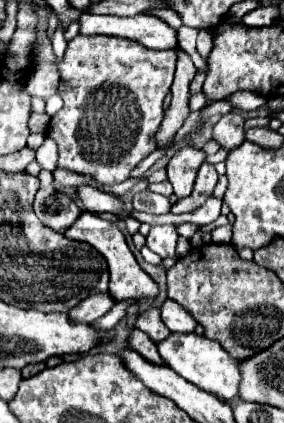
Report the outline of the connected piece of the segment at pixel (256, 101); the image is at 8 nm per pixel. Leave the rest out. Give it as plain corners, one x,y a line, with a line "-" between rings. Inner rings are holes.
252,91
236,92
226,98
226,100
232,103
234,108
244,111
255,110
267,102
267,98
265,96

